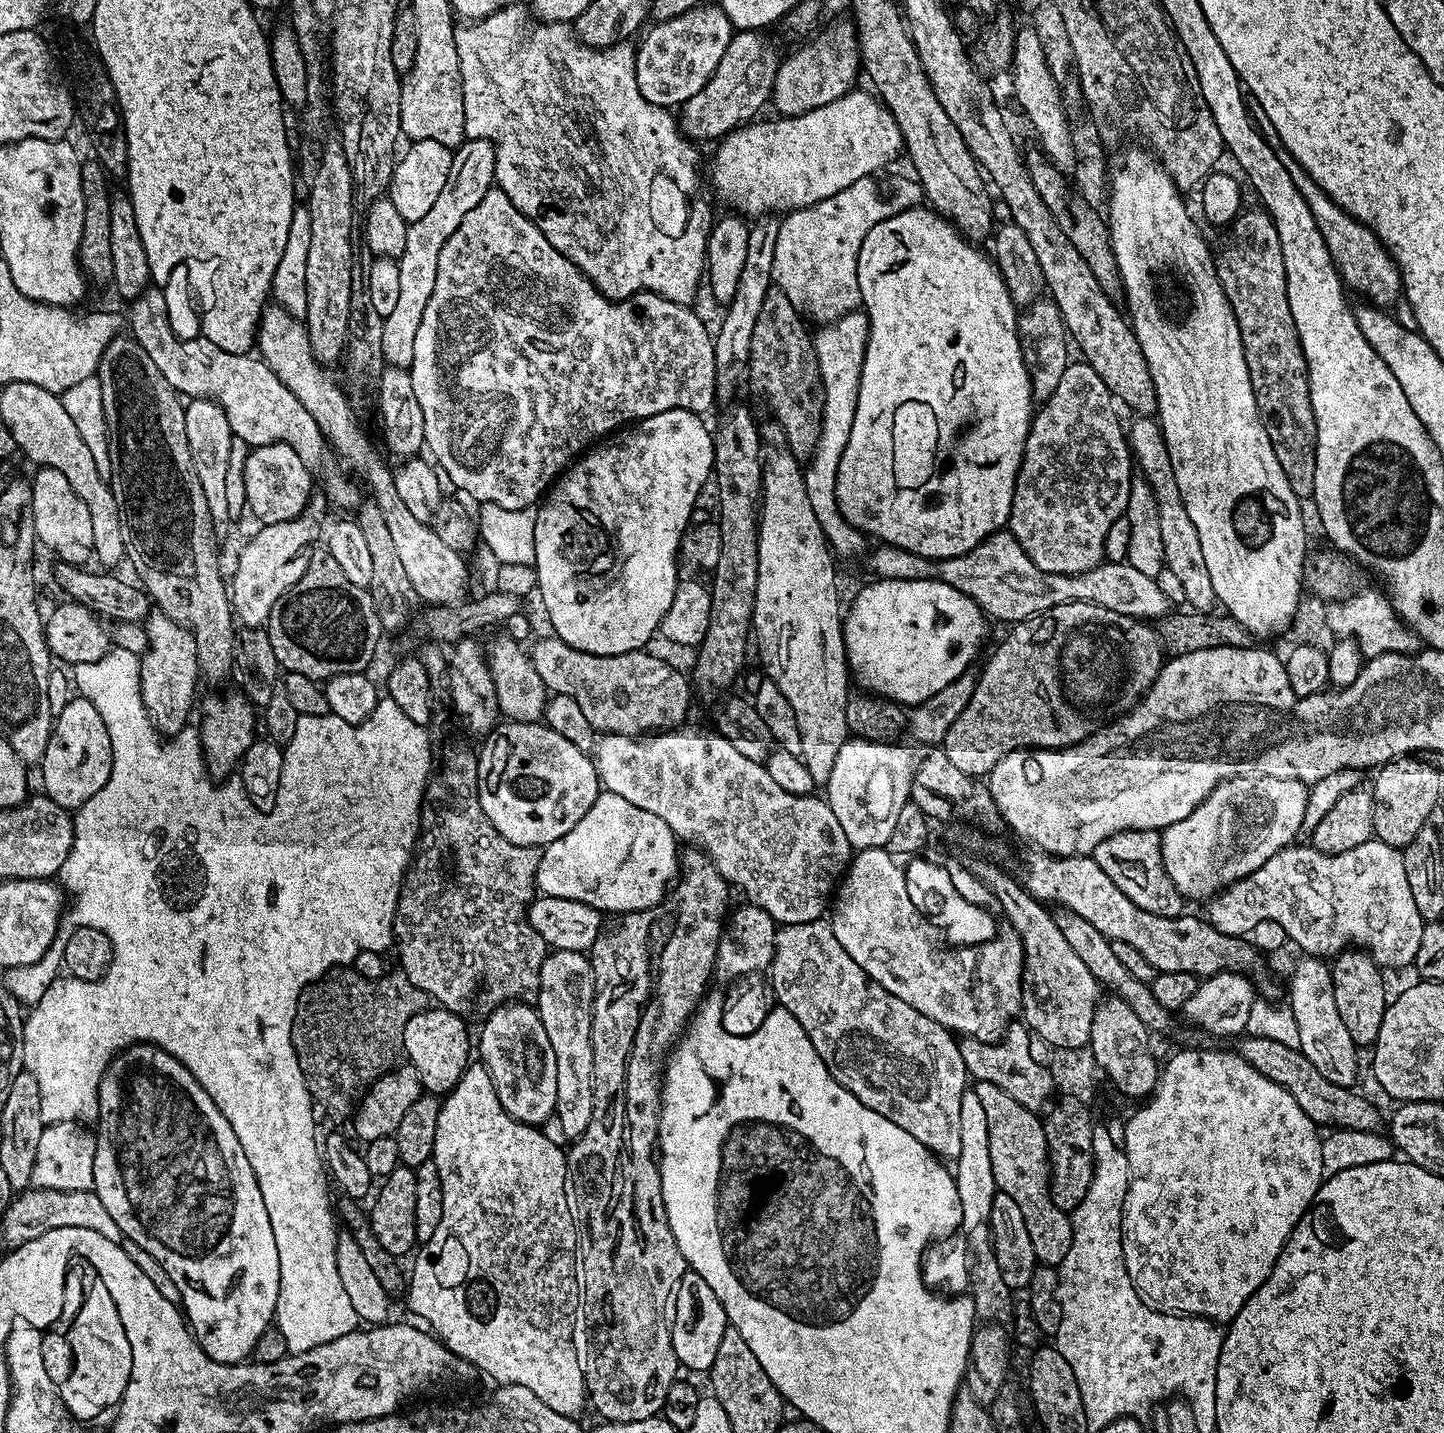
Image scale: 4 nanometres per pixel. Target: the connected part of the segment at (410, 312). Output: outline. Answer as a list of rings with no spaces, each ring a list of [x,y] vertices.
[[[465,139],[464,143],[452,153],[450,174],[442,194],[430,206],[428,213],[411,221],[406,234],[406,250],[398,257],[398,279],[400,289],[393,312],[384,317],[382,326],[382,354],[389,365],[411,369],[414,358],[414,338],[418,335],[418,326],[422,326],[422,313],[430,294],[434,294],[434,278],[438,278],[438,254],[442,246],[458,230],[462,218],[482,202],[496,178],[496,146],[491,140]]]

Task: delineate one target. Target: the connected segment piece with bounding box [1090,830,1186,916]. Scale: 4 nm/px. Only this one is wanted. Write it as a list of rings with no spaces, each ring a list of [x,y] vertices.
[[[1126,830],[1098,842],[1098,846],[1090,853],[1093,860],[1106,870],[1106,878],[1134,902],[1142,910],[1150,910],[1150,914],[1159,916],[1183,916],[1186,912],[1186,901],[1180,891],[1170,882],[1170,874],[1166,874],[1166,866],[1162,860],[1160,832],[1150,830]]]

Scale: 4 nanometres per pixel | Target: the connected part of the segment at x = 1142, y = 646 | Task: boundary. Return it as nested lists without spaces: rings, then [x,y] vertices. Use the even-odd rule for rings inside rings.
[[[1075,600],[1062,606],[1054,606],[1050,610],[1039,612],[1037,616],[1013,623],[1009,628],[1012,629],[1009,630],[1008,637],[997,646],[996,653],[989,658],[988,665],[984,668],[984,673],[982,671],[979,673],[974,694],[970,698],[970,702],[966,702],[966,710],[962,710],[962,714],[958,714],[954,726],[950,726],[950,730],[946,730],[942,741],[942,751],[946,754],[946,758],[950,758],[951,764],[958,766],[958,770],[962,770],[962,774],[984,778],[994,770],[994,766],[999,760],[1006,758],[1006,754],[1019,748],[1055,748],[1059,750],[1074,746],[1086,739],[1087,736],[1093,736],[1099,728],[1104,727],[1106,722],[1111,722],[1131,712],[1132,707],[1142,699],[1158,678],[1166,659],[1157,629],[1151,623],[1126,614],[1117,614],[1115,610],[1106,610],[1106,606],[1094,606],[1094,602]]]

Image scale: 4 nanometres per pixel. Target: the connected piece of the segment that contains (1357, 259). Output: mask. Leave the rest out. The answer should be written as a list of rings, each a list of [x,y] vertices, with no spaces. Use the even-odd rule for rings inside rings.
[[[1278,150],[1279,161],[1289,171],[1294,184],[1298,186],[1298,192],[1302,194],[1314,220],[1318,225],[1319,233],[1326,242],[1331,260],[1334,261],[1340,278],[1345,287],[1351,291],[1364,294],[1375,307],[1390,308],[1400,299],[1403,293],[1403,280],[1396,261],[1389,254],[1385,245],[1377,238],[1372,228],[1358,222],[1348,212],[1342,210],[1320,186],[1304,170],[1300,163],[1289,154],[1288,151]]]

